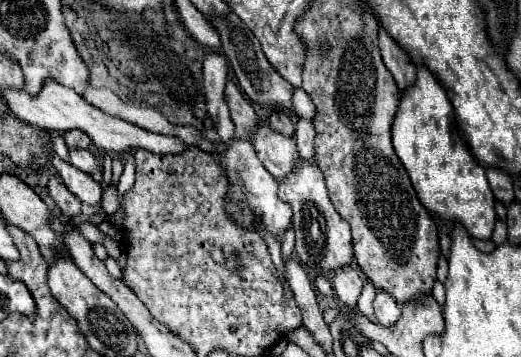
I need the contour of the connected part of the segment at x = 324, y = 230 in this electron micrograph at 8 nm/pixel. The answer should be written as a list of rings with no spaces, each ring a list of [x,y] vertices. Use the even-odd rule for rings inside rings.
[[[297,160],[297,172],[289,174],[279,184],[279,198],[287,202],[293,210],[293,228],[295,228],[295,252],[299,262],[313,270],[315,276],[323,276],[325,280],[333,280],[333,274],[349,266],[353,262],[353,244],[351,244],[351,230],[349,224],[337,214],[335,206],[331,204],[325,178],[317,166],[305,160]]]

